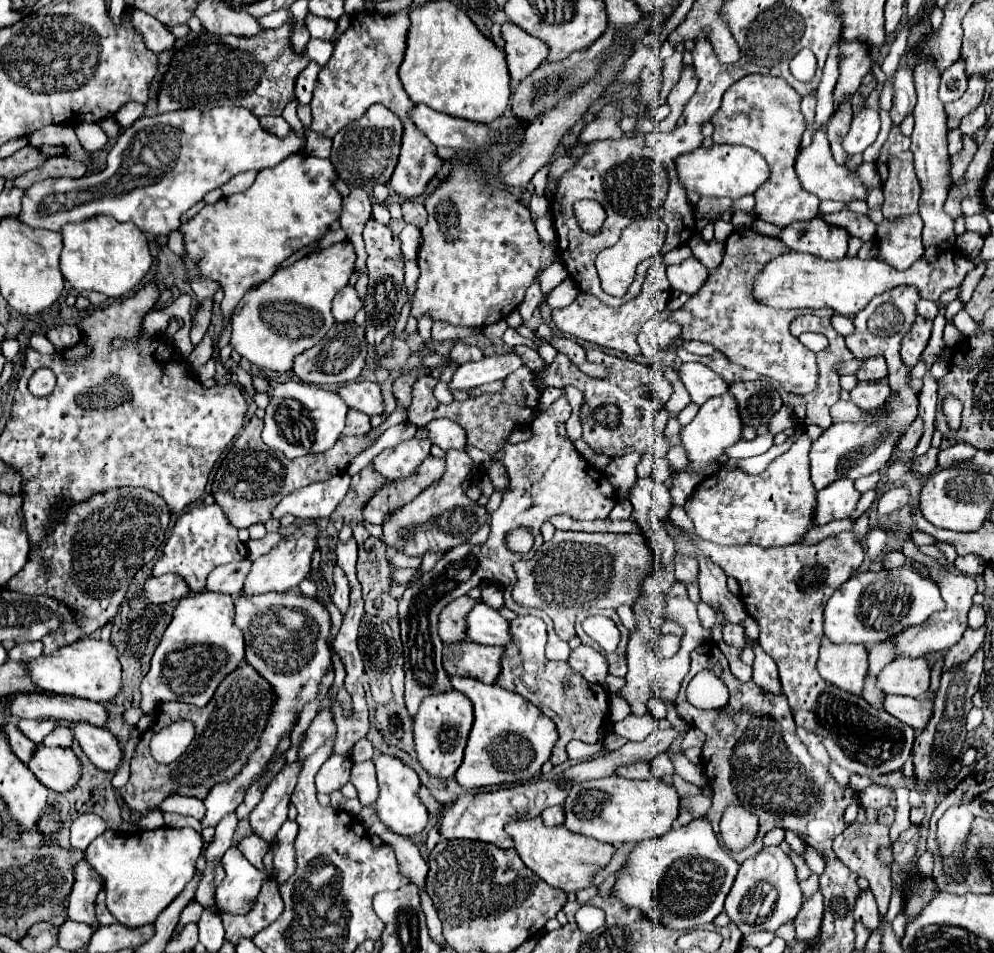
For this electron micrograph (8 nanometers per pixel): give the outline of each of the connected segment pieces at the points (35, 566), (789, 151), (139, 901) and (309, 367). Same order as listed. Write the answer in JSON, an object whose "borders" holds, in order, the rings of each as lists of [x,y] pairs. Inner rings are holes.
{"borders":[[[[124,487],[74,505],[68,511],[68,517],[52,527],[50,535],[42,541],[42,547],[30,551],[24,569],[6,585],[10,591],[26,595],[50,595],[60,601],[76,601],[78,619],[42,639],[46,655],[94,633],[118,613],[132,577],[146,561],[156,557],[168,525],[170,511],[162,497],[148,489]]],[[[748,75],[736,81],[722,97],[718,113],[710,119],[714,125],[714,143],[736,143],[758,151],[772,169],[768,183],[764,183],[756,195],[756,215],[774,225],[790,225],[794,221],[810,221],[818,215],[818,197],[804,191],[794,173],[794,159],[800,151],[804,133],[804,117],[800,113],[802,97],[796,89],[790,89],[786,81],[766,75]]],[[[160,827],[154,831],[138,831],[122,835],[116,831],[104,831],[86,849],[86,859],[94,871],[104,879],[108,911],[118,923],[128,927],[142,927],[154,923],[156,917],[182,893],[196,873],[196,861],[204,851],[202,833],[182,827]]],[[[354,321],[334,323],[318,345],[294,357],[294,373],[302,383],[308,385],[342,385],[360,377],[366,353],[368,345],[364,339],[364,327],[356,325]]]]}

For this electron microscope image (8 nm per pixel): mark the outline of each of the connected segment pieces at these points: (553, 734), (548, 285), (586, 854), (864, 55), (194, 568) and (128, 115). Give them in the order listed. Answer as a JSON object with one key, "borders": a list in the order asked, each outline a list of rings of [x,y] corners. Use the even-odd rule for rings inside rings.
{"borders":[[[[450,675],[452,689],[466,695],[474,705],[474,725],[468,737],[464,761],[456,771],[456,781],[470,789],[510,785],[530,781],[540,773],[540,767],[550,759],[552,747],[558,741],[556,725],[538,707],[530,705],[518,693],[498,685],[486,685],[466,675]]],[[[556,259],[556,261],[554,261],[550,267],[546,267],[546,269],[542,271],[542,275],[540,275],[542,293],[552,291],[552,289],[554,289],[556,285],[560,285],[566,277],[568,277],[568,273],[566,273],[566,269],[564,269],[562,261],[560,261],[560,259]]],[[[524,819],[514,821],[506,825],[506,831],[514,839],[514,849],[520,855],[520,859],[548,885],[554,885],[556,889],[562,889],[564,893],[580,891],[592,887],[594,875],[604,869],[616,849],[608,843],[600,843],[588,837],[580,837],[576,833],[570,833],[564,825],[560,827],[546,827],[542,819]]],[[[858,41],[842,43],[840,53],[842,53],[840,75],[838,75],[838,85],[834,87],[836,111],[838,111],[838,105],[842,105],[842,97],[854,97],[858,93],[858,87],[862,85],[862,79],[870,71],[870,65],[872,65],[866,45]]],[[[198,503],[190,511],[186,511],[176,525],[170,531],[170,539],[164,547],[164,553],[156,561],[152,575],[164,575],[164,573],[178,573],[184,575],[188,587],[192,591],[204,591],[206,587],[206,577],[212,569],[218,565],[226,565],[234,561],[234,551],[236,551],[236,561],[248,557],[248,549],[244,543],[238,539],[238,529],[230,525],[230,519],[226,513],[222,513],[222,507],[218,503],[206,505]]],[[[126,103],[114,117],[116,117],[116,121],[126,129],[126,127],[130,127],[136,119],[142,117],[142,111],[144,111],[144,107],[142,107],[140,103]]]]}

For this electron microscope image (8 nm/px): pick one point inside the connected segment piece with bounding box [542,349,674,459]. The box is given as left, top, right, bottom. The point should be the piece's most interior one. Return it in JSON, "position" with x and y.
{"position":[617,413]}

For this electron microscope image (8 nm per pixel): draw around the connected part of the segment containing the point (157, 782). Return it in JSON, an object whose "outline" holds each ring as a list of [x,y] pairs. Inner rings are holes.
{"outline":[[[242,663],[224,677],[222,685],[218,685],[206,707],[186,705],[182,701],[163,702],[160,711],[156,713],[156,725],[142,735],[142,741],[136,745],[136,751],[130,759],[130,779],[120,791],[126,805],[132,811],[144,815],[158,809],[158,805],[170,795],[190,795],[204,799],[212,785],[234,777],[238,769],[244,767],[248,755],[258,745],[258,737],[266,725],[272,701],[274,695],[270,685],[248,663]],[[180,719],[190,719],[196,725],[196,737],[192,739],[188,751],[174,763],[156,763],[148,747],[152,733]]]}

